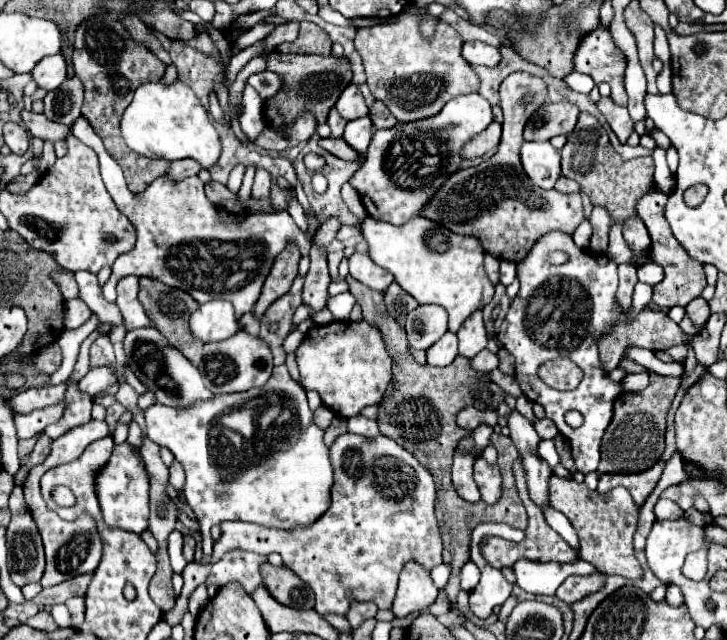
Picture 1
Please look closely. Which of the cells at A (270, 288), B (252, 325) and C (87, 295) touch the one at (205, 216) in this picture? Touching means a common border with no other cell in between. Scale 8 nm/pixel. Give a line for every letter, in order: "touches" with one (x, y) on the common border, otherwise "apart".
A: touches (271, 268)
B: touches (243, 315)
C: touches (104, 297)

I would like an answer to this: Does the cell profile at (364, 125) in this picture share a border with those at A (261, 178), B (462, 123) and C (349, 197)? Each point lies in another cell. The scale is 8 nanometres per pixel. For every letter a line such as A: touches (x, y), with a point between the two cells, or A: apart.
A: apart
B: touches (369, 142)
C: apart

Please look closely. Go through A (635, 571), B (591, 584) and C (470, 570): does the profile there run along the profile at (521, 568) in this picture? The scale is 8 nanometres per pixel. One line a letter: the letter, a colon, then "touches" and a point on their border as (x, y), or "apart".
A: touches (589, 563)
B: touches (572, 575)
C: apart

